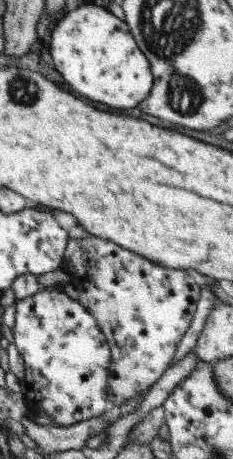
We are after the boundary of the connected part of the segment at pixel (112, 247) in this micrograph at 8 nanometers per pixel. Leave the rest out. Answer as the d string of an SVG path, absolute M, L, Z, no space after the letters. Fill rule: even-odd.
M95 236L71 239L66 250L65 263L69 265L71 283L80 291L78 301L98 318L98 324L102 332L106 333L112 348L112 377L109 378L112 405L124 404L128 398L136 398L138 394L150 391L168 369L176 346L192 321L201 290L193 272L162 267L161 264L146 259L146 256Z

